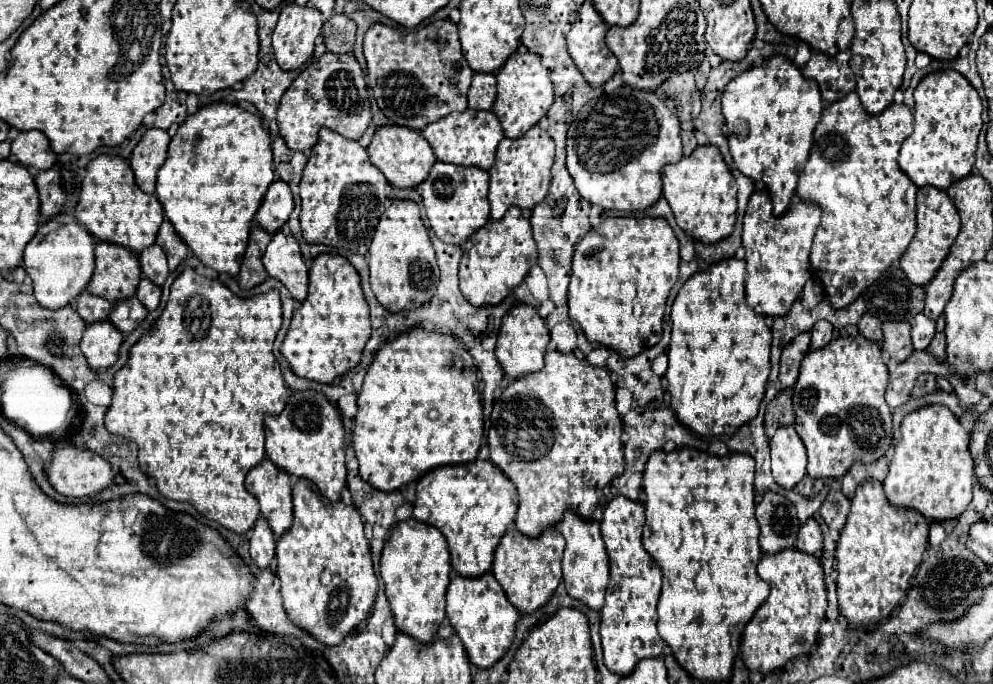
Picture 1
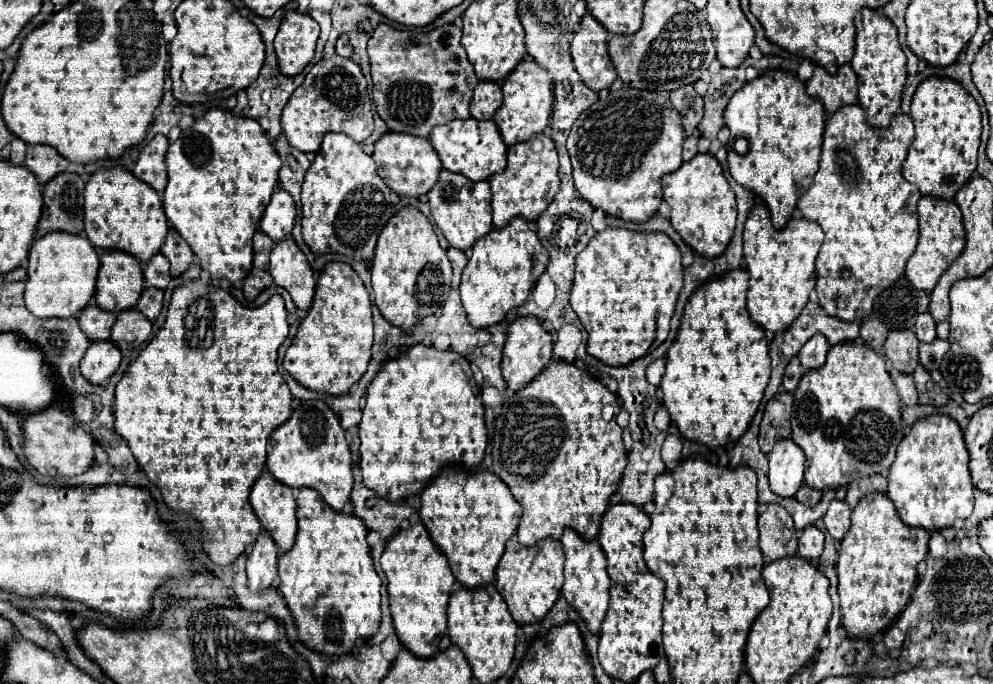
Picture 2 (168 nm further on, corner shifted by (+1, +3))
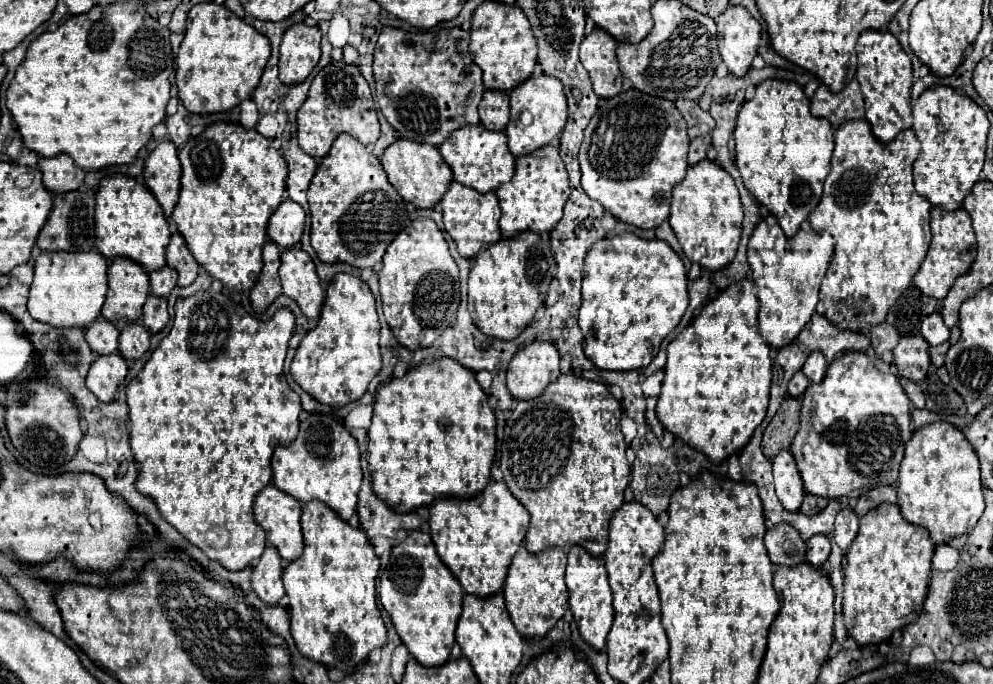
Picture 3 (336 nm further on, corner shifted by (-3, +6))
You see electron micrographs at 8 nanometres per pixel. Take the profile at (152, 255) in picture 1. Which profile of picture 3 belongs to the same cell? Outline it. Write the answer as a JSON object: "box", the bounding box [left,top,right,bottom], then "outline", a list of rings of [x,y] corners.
{"box":[150,266,178,296],"outline":[[[164,266],[160,270],[150,272],[152,294],[156,294],[156,296],[168,296],[170,290],[176,286],[176,280],[178,280],[178,274],[170,266]]]}

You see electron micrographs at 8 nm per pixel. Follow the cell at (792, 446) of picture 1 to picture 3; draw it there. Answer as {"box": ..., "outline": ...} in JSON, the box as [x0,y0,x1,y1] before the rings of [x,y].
{"box":[772,450,804,510],"outline":[[[780,450],[776,458],[772,458],[774,466],[774,484],[776,494],[786,510],[798,510],[804,496],[802,476],[798,466],[794,464],[794,456],[788,450]]]}

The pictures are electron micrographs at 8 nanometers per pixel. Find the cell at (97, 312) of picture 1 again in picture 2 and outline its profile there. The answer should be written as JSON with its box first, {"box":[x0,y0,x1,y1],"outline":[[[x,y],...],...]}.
{"box":[78,305,116,341],"outline":[[[90,305],[86,311],[82,311],[82,315],[78,315],[78,323],[90,341],[106,341],[110,339],[110,329],[116,317],[116,313],[98,311],[98,307]]]}

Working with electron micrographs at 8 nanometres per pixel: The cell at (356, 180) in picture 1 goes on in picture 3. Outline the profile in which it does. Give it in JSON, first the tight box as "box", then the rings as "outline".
{"box":[308,134,410,268],"outline":[[[340,134],[318,164],[308,188],[312,248],[322,262],[346,262],[356,268],[374,268],[386,246],[410,222],[402,196],[388,182],[380,160],[348,134]]]}

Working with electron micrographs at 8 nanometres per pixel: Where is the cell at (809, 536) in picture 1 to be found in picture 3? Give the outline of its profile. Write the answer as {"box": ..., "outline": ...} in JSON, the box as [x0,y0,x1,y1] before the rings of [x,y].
{"box":[806,536,830,566],"outline":[[[812,536],[808,542],[806,542],[806,560],[812,564],[812,566],[818,566],[822,562],[826,562],[830,554],[830,540],[828,536]]]}

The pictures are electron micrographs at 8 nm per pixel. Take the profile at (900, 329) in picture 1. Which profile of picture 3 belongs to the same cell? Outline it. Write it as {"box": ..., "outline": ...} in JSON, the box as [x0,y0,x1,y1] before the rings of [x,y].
{"box":[892,336,930,382],"outline":[[[902,336],[892,354],[900,376],[910,378],[914,382],[926,378],[930,356],[928,356],[928,344],[922,336]]]}

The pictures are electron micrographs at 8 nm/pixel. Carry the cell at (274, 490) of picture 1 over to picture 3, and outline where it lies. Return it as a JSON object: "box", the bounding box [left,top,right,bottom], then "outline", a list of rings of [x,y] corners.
{"box":[254,484,302,562],"outline":[[[268,484],[254,498],[256,522],[264,528],[266,540],[276,546],[280,556],[288,562],[302,554],[302,530],[300,530],[302,506],[294,496]]]}

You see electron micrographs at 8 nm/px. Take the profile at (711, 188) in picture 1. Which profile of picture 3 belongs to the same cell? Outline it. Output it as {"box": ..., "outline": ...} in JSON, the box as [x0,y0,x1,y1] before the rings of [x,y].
{"box":[670,158,744,270],"outline":[[[706,158],[694,166],[688,166],[686,178],[672,188],[670,226],[676,232],[684,254],[706,270],[720,270],[734,260],[742,220],[744,212],[734,178],[718,162]]]}

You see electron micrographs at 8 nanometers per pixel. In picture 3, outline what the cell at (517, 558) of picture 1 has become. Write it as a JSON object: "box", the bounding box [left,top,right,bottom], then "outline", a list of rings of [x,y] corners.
{"box":[502,544,568,638],"outline":[[[522,544],[520,550],[514,554],[502,592],[506,598],[510,618],[524,638],[544,636],[566,612],[568,590],[564,584],[564,568],[566,568],[566,552],[562,548],[548,548],[530,554]]]}

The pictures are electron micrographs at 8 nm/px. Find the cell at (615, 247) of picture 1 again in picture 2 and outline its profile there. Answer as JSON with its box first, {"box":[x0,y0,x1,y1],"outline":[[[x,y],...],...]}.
{"box":[570,227,684,365],"outline":[[[608,227],[606,231],[598,233],[576,259],[576,279],[574,279],[574,287],[570,293],[570,307],[578,315],[584,329],[588,331],[588,353],[606,365],[628,365],[628,363],[648,355],[652,349],[656,349],[660,343],[664,343],[664,339],[670,333],[670,321],[672,321],[674,307],[676,307],[678,295],[682,291],[682,285],[684,285],[684,281],[682,281],[682,255],[680,255],[678,247],[674,245],[674,241],[666,233],[638,233],[638,231],[616,229],[616,227]]]}

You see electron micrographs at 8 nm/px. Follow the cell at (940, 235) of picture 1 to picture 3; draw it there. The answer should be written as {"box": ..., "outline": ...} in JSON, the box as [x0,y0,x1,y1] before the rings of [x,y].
{"box":[914,206,976,298],"outline":[[[932,206],[930,210],[930,228],[932,228],[932,242],[928,248],[928,254],[924,258],[924,264],[920,264],[920,270],[914,276],[914,284],[932,298],[946,298],[954,278],[970,268],[970,264],[976,258],[976,236],[972,230],[970,214],[964,208],[958,208],[954,212],[946,212],[944,208]]]}

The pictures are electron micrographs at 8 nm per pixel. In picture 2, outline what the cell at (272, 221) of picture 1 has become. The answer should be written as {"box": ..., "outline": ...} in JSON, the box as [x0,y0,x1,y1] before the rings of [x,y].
{"box":[260,191,296,241],"outline":[[[276,191],[272,195],[270,205],[264,211],[264,217],[260,221],[260,229],[272,239],[272,241],[282,241],[286,235],[292,233],[296,221],[296,203],[286,191]]]}

